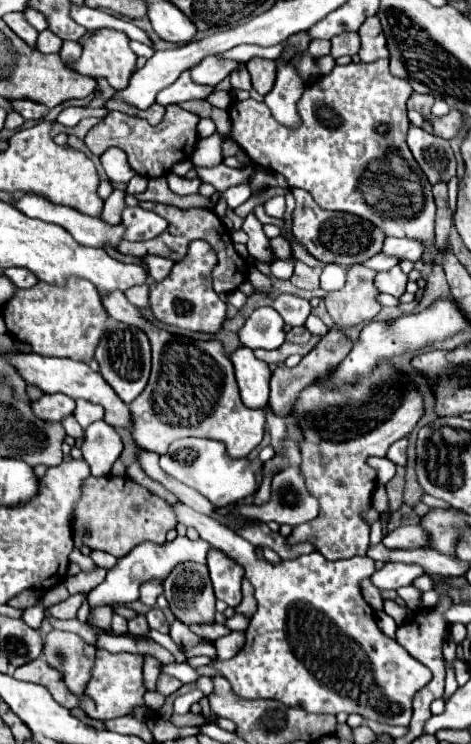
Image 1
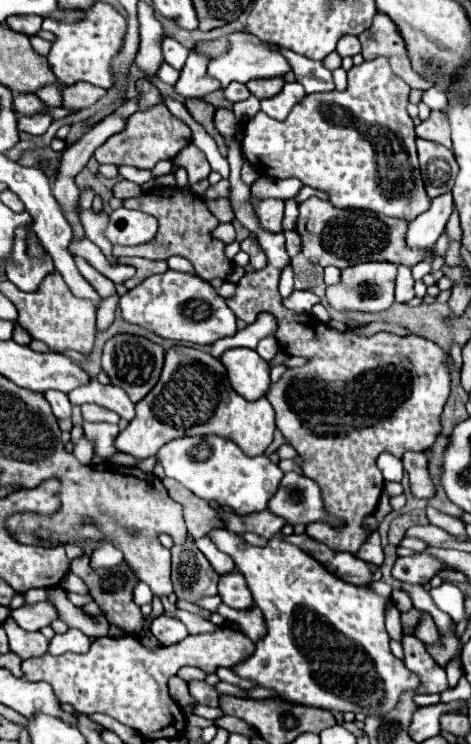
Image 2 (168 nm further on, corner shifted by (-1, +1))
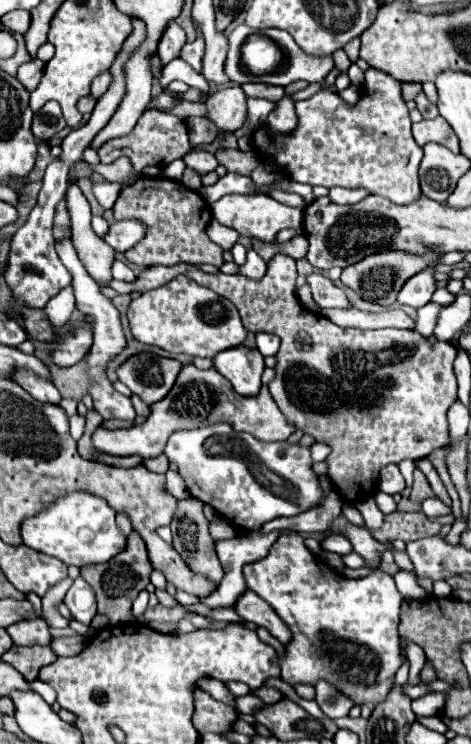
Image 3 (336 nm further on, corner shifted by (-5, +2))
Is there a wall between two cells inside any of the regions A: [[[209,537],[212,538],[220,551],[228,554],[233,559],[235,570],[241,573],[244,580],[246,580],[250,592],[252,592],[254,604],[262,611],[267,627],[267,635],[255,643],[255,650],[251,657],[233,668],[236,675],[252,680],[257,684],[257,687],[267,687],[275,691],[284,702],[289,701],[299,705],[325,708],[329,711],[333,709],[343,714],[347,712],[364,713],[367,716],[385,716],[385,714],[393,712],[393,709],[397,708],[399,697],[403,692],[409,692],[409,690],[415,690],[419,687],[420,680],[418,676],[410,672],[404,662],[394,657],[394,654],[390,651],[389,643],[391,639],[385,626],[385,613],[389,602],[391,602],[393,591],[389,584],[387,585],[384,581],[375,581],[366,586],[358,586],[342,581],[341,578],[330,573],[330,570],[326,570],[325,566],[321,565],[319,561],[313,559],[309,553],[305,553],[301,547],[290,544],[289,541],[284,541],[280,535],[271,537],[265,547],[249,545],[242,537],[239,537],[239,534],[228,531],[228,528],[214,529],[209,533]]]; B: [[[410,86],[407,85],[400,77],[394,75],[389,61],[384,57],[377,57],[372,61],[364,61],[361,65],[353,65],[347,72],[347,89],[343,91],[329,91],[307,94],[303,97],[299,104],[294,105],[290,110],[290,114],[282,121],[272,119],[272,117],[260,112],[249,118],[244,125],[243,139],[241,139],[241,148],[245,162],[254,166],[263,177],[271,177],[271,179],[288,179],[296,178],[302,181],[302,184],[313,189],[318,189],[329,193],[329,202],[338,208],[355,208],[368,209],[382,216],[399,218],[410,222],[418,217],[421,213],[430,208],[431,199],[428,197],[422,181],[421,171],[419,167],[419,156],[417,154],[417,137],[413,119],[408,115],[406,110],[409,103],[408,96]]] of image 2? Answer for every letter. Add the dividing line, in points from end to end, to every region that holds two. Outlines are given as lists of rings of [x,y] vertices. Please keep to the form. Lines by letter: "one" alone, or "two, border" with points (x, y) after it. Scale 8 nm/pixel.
A: one
B: one

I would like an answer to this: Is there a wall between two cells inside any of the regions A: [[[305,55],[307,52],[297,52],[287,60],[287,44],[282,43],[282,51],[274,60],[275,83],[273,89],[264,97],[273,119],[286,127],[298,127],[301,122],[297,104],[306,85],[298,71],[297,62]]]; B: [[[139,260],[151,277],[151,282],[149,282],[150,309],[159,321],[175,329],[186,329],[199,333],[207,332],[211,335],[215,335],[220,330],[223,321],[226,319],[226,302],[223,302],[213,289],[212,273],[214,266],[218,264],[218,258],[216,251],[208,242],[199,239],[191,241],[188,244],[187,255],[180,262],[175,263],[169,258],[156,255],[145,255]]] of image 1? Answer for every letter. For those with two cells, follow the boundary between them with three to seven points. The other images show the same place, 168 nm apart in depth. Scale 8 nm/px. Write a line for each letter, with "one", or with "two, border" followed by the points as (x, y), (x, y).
A: one
B: two, border (176, 263), (161, 281), (151, 282)

